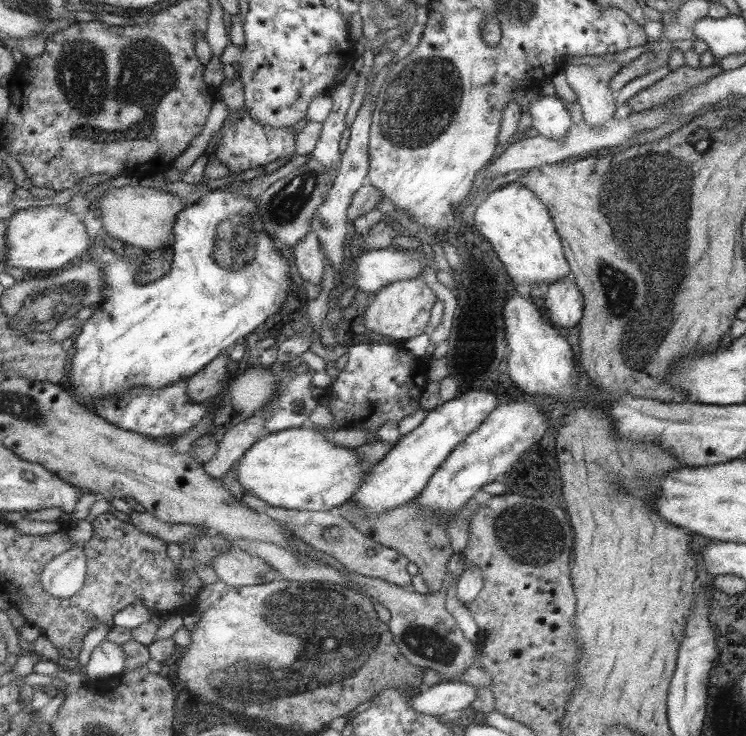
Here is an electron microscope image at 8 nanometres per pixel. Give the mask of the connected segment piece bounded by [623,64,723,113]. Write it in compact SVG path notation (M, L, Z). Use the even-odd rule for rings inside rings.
M711 64L706 67L689 67L681 65L676 70L669 71L664 78L647 86L645 90L639 90L635 95L627 98L623 104L629 106L631 113L657 108L667 104L675 96L689 91L689 88L702 84L705 80L723 71L718 64Z

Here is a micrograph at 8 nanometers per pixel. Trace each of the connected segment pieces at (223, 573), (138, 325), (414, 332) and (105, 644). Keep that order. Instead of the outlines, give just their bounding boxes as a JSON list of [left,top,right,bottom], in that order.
[[210,548,279,589],[67,182,289,403],[363,276,437,340],[83,639,125,681]]

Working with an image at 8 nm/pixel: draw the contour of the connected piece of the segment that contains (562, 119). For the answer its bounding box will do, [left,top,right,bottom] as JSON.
[526,90,571,139]

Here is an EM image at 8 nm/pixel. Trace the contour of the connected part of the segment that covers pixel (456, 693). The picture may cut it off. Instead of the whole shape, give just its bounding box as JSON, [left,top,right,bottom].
[411,681,477,716]

